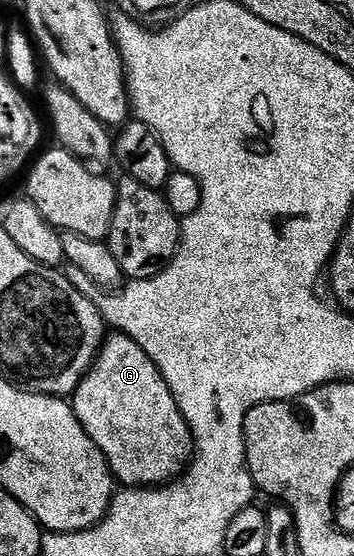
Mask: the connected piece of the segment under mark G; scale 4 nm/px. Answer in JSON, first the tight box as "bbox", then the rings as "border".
{"bbox":[73,332,193,488],"border":[[[111,332],[104,337],[103,347],[99,349],[99,355],[95,357],[94,364],[91,365],[91,369],[87,371],[87,375],[83,378],[78,388],[75,389],[73,405],[75,408],[75,415],[81,420],[85,432],[91,437],[93,444],[97,444],[97,448],[101,448],[101,452],[109,464],[109,468],[111,469],[111,473],[116,483],[123,482],[119,484],[122,484],[127,488],[158,488],[160,486],[166,486],[169,482],[175,481],[175,479],[180,477],[183,471],[190,466],[191,455],[193,453],[191,425],[185,420],[185,416],[181,412],[181,408],[177,404],[177,400],[173,396],[169,384],[165,384],[165,380],[161,376],[157,364],[153,364],[153,360],[149,360],[149,356],[145,356],[141,344],[137,344],[129,336],[125,336],[118,332]]]}

